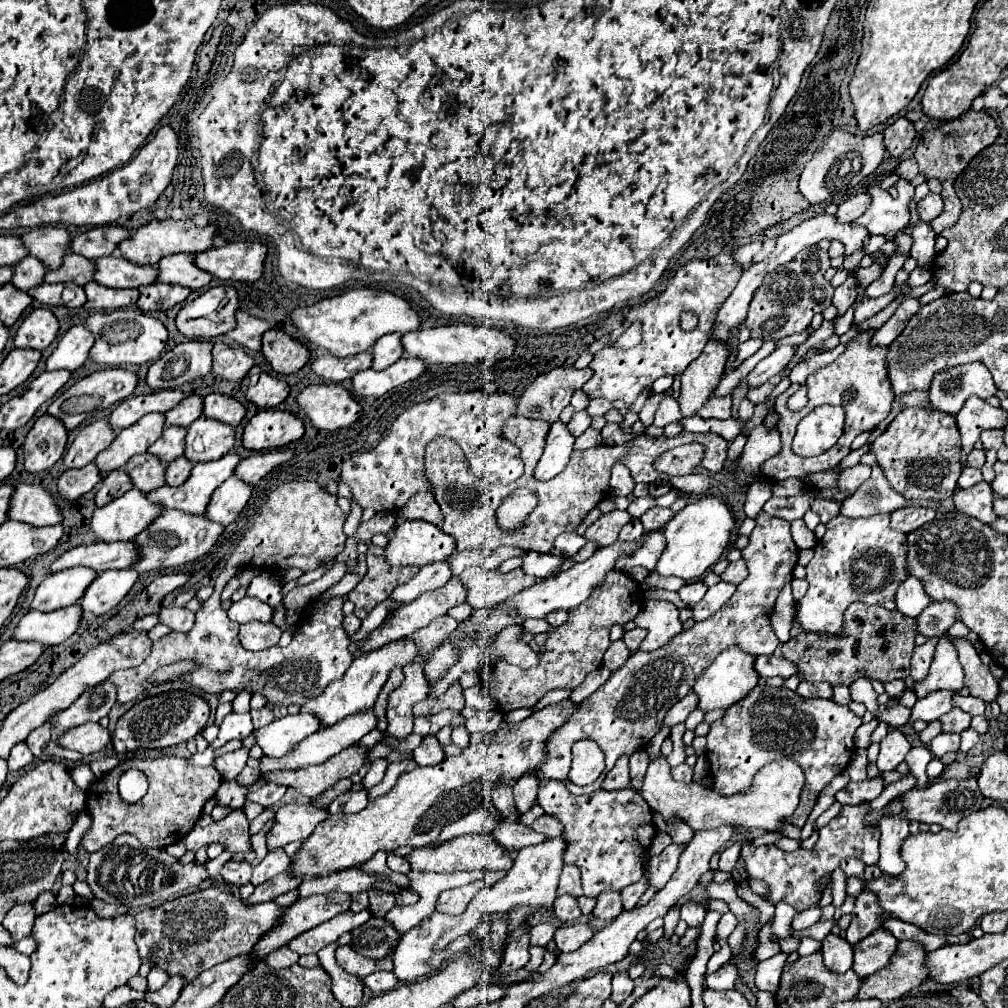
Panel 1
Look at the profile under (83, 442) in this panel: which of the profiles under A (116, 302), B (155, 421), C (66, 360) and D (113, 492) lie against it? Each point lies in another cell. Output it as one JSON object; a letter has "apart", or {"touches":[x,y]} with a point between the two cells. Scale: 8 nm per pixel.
{"A":"apart","B":{"touches":[106,447]},"C":"apart","D":"apart"}

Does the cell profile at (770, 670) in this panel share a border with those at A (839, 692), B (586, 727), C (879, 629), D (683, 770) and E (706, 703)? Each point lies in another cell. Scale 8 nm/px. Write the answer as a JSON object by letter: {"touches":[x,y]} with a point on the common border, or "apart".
{"A":"apart","B":{"touches":[765,654]},"C":{"touches":[793,663]},"D":"apart","E":{"touches":[757,670]}}

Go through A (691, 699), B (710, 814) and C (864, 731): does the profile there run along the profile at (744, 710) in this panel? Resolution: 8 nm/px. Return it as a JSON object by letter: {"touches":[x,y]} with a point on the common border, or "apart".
{"A":"apart","B":{"touches":[758,771]},"C":{"touches":[854,736]}}

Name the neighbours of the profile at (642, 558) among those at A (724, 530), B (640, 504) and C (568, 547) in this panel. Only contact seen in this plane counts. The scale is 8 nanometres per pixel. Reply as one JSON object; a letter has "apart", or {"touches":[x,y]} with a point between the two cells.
{"A":{"touches":[663,549]},"B":"apart","C":"apart"}

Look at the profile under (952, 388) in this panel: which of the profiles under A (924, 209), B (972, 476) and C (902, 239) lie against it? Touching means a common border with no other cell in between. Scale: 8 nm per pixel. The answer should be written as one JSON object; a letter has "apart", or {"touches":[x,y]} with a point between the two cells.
{"A":"apart","B":"apart","C":"apart"}

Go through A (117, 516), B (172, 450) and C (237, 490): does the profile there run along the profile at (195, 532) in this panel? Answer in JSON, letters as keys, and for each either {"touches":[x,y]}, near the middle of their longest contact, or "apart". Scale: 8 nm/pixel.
{"A":{"touches":[150,525]},"B":"apart","C":{"touches":[214,520]}}

